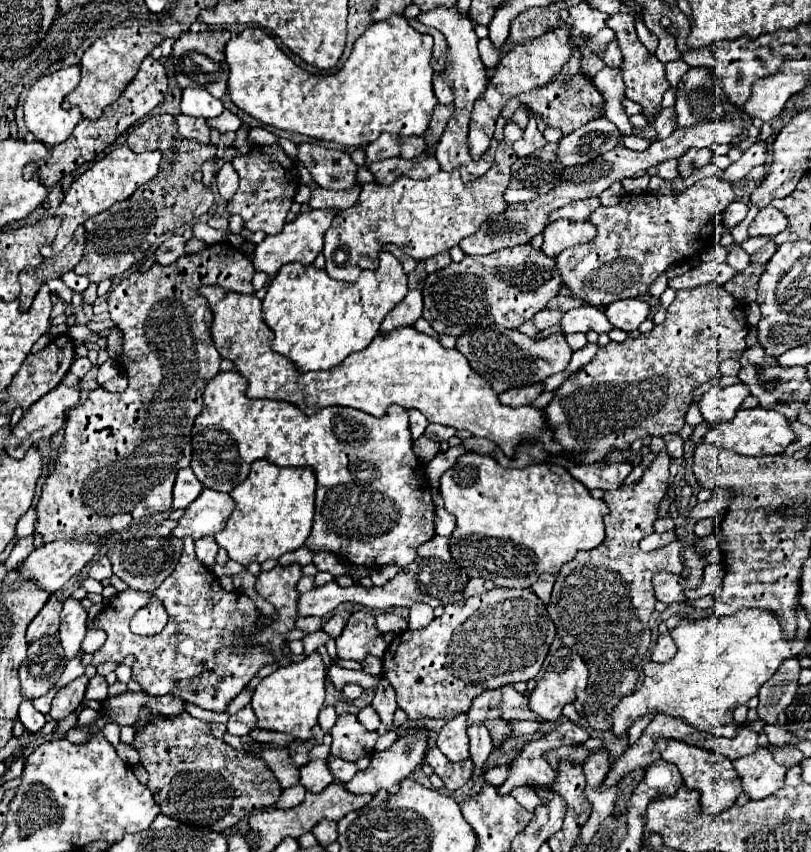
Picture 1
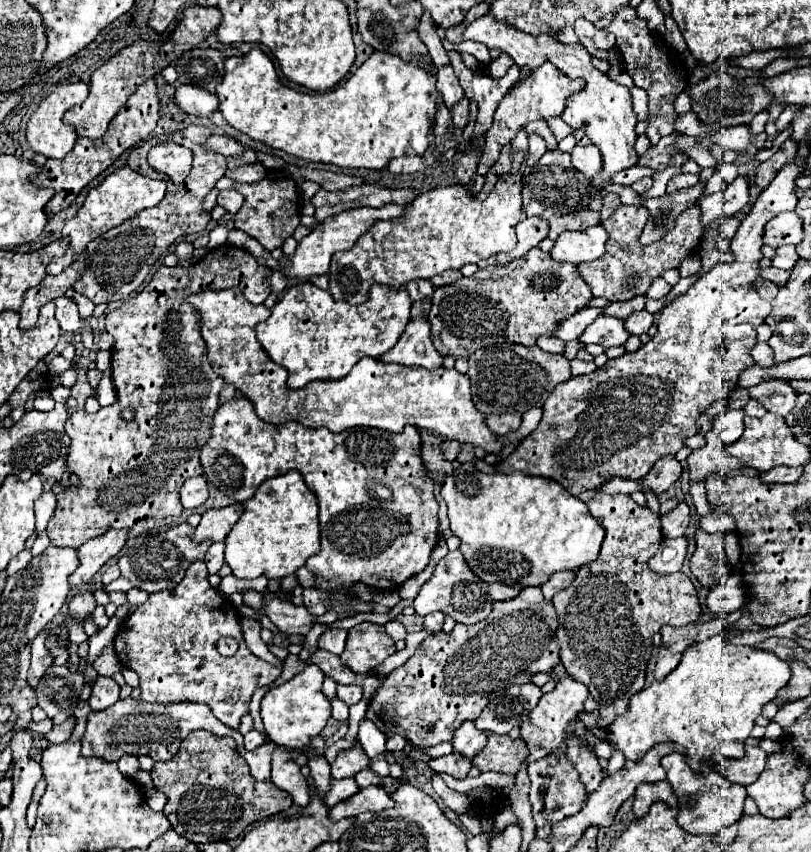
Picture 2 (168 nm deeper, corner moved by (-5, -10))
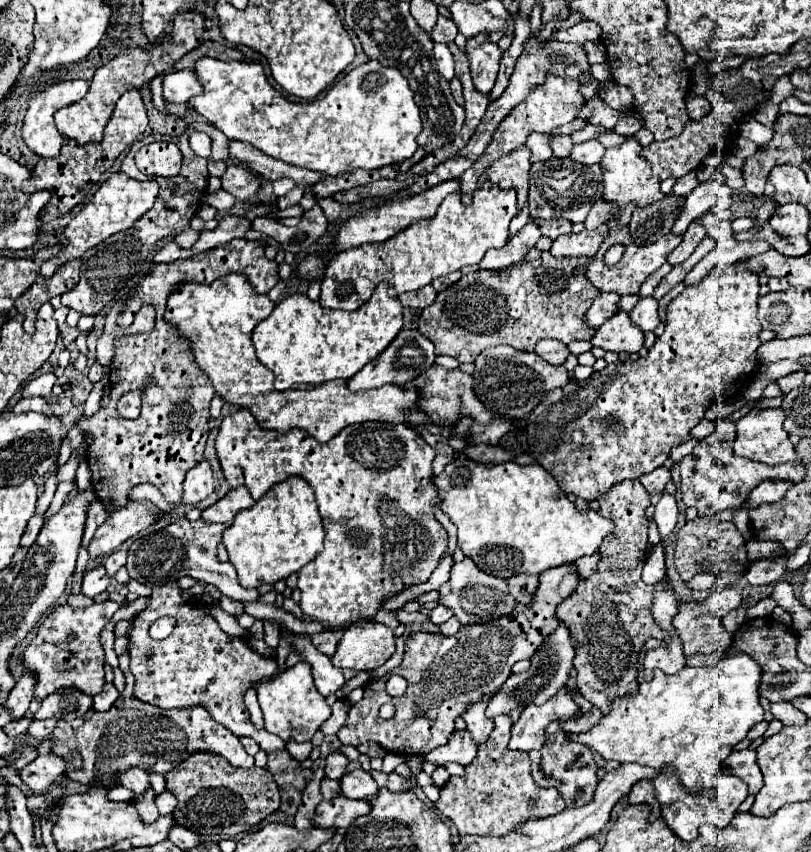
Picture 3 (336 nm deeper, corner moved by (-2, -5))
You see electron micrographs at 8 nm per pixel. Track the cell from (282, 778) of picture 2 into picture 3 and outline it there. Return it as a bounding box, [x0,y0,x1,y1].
[129,582,285,752]

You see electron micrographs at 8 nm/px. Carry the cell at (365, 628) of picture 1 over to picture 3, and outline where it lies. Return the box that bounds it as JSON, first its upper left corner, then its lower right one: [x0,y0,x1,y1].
[331,620,395,672]

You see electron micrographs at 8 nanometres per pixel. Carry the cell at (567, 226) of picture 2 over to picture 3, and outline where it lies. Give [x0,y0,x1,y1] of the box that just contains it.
[533,220,571,240]

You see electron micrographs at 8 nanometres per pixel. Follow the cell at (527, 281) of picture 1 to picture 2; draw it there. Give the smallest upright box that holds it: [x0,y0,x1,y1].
[428,247,590,359]

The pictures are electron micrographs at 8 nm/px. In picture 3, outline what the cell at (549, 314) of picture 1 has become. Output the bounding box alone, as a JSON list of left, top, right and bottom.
[585,292,621,328]

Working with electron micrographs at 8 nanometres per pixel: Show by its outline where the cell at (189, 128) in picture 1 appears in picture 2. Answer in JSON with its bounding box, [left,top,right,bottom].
[202,135,244,157]

